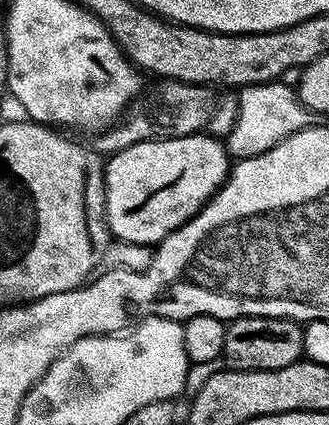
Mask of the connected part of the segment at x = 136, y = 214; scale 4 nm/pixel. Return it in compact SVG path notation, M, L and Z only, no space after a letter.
M207 135L142 140L106 161L105 214L107 228L116 241L160 244L173 230L192 220L218 192L233 164L224 141Z

